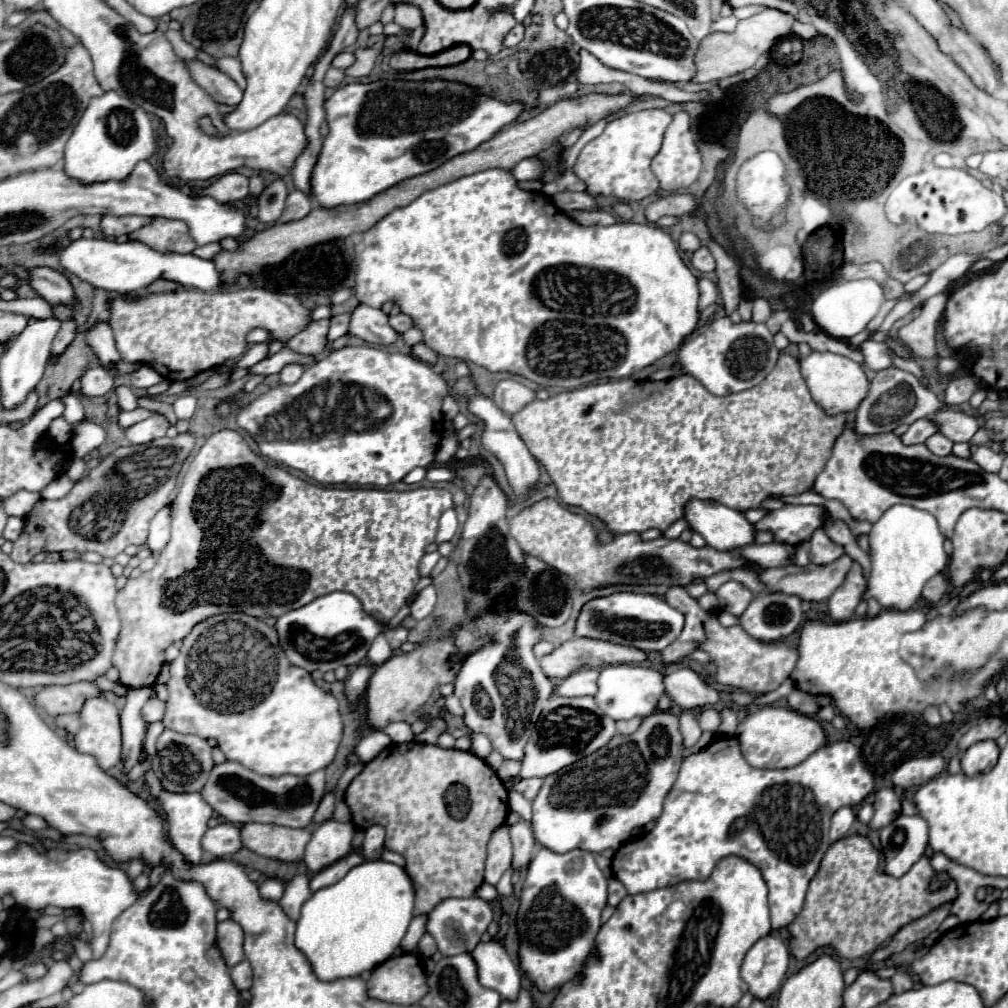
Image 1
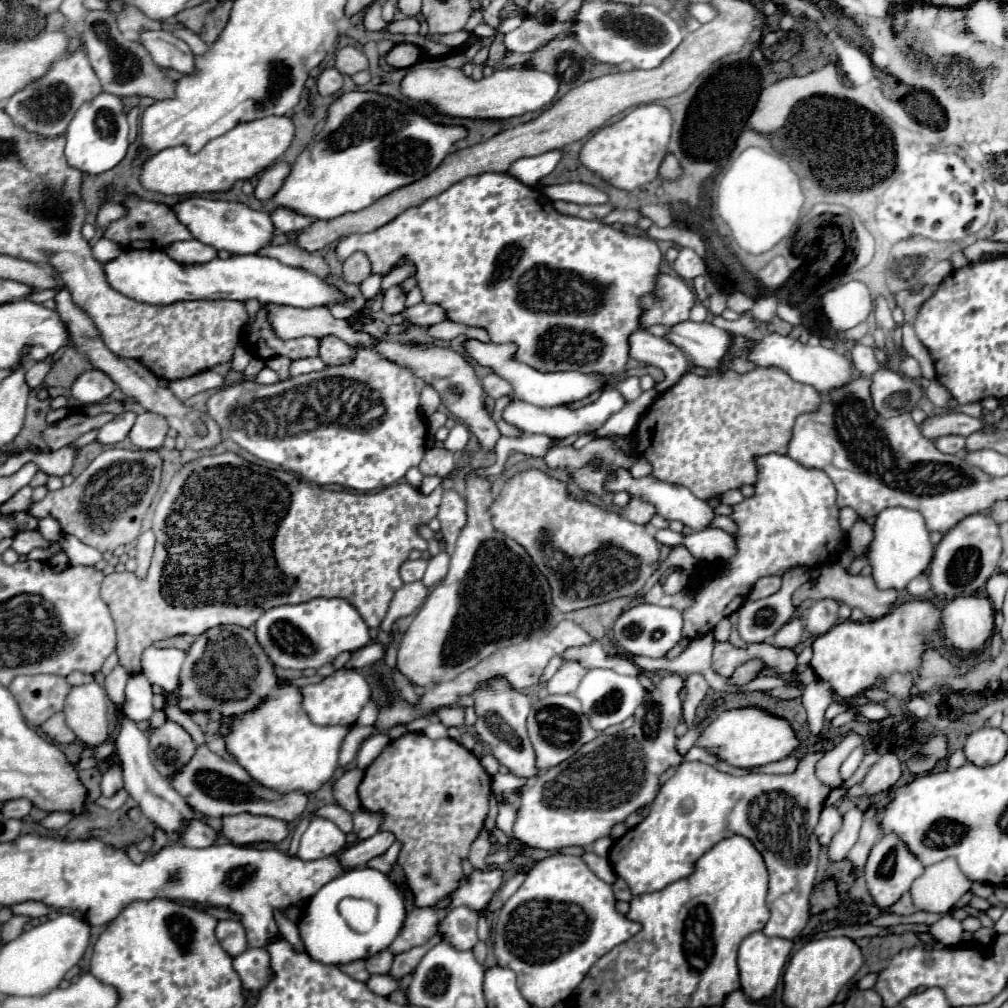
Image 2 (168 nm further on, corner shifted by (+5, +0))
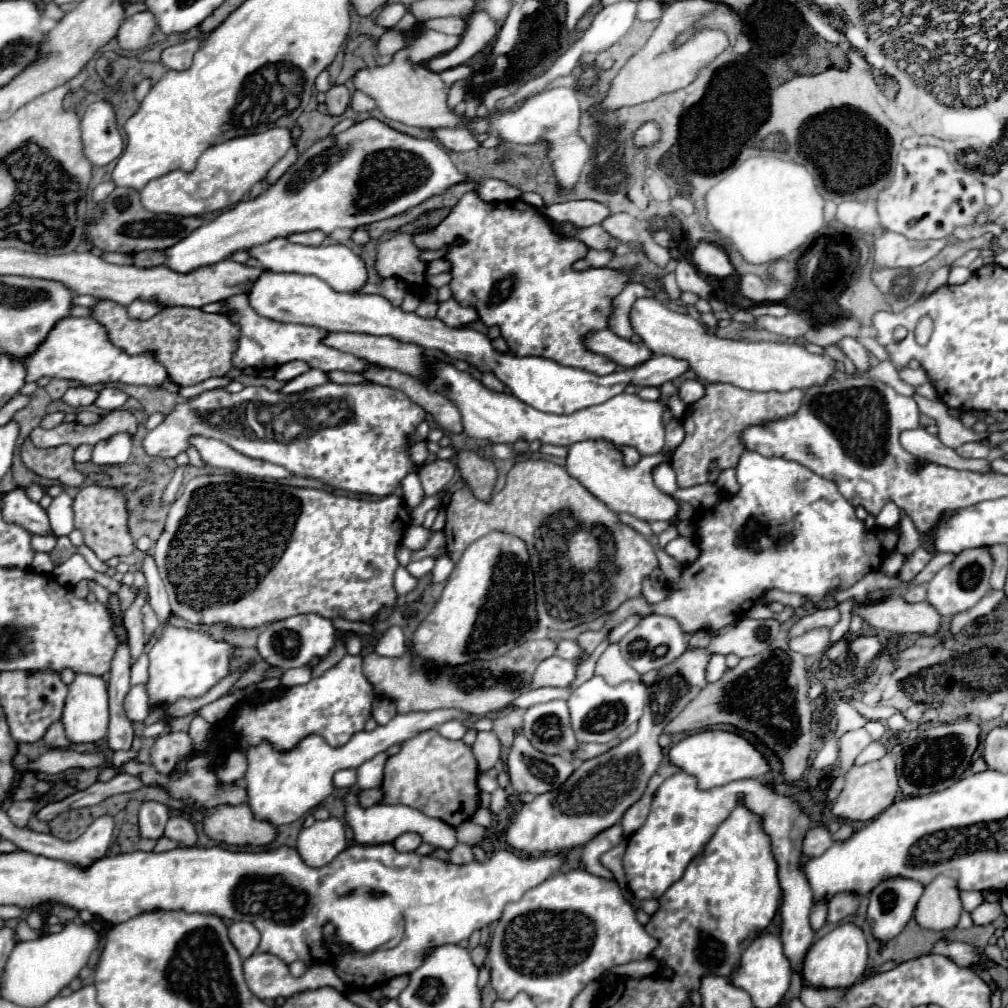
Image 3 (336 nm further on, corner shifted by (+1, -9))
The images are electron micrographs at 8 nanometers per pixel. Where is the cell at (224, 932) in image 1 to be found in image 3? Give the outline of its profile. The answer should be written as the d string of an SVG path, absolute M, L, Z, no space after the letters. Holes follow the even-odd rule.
M234 922L228 928L228 936L242 958L252 956L260 944L260 932L250 922Z

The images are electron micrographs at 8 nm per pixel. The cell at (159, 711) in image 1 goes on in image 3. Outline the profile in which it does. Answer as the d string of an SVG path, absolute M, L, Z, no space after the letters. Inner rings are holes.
M142 684L130 688L128 696L124 698L124 710L126 710L128 720L132 720L132 722L144 722L146 716L154 710L148 702L148 694Z

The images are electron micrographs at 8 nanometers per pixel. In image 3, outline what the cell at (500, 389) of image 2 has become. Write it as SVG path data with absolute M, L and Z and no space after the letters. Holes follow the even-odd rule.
M484 372L482 374L482 384L494 392L502 392L504 390L504 384L494 376L494 372Z

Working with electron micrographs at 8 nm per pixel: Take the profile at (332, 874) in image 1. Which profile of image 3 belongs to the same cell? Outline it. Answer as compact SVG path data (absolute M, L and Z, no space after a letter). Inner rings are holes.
M412 832L402 834L402 836L398 836L394 840L394 846L396 846L398 852L414 852L420 844L422 844L422 838L416 836L416 834L412 834Z

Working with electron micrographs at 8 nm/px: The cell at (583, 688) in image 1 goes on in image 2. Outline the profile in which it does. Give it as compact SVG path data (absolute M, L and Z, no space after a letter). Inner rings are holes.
M566 661L558 673L546 683L548 693L558 693L558 695L566 695L566 693L574 693L576 687L580 685L580 679L584 679L584 675L588 673L586 667L582 667L576 661Z

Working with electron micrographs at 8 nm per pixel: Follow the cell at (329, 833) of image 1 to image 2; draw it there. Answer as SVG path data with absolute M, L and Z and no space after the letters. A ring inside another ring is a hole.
M314 817L300 839L298 857L302 861L324 859L340 853L344 847L346 847L346 835L332 821Z

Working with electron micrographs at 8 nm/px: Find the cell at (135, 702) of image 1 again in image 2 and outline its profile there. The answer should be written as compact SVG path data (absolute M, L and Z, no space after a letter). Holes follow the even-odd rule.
M118 765L108 767L108 771L102 777L102 795L112 797L118 789L122 789L122 769Z

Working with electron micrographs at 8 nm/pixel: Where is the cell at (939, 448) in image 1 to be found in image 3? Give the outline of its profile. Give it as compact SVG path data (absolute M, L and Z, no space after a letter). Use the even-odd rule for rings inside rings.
M970 442L956 448L956 452L964 458L988 458L988 446L982 442Z

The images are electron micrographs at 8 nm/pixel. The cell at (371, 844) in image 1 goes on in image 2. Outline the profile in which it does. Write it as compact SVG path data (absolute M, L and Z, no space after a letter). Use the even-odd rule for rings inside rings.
M358 809L354 815L354 833L358 839L370 839L372 835L378 833L380 823L382 823L382 815L378 813L370 813L366 809Z

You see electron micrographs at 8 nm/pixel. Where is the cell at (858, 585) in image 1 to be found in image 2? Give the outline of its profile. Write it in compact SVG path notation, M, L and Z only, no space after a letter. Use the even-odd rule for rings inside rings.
M822 599L816 601L804 617L804 625L808 629L808 633L812 637L826 633L828 629L832 629L838 623L838 607L840 603L834 599Z

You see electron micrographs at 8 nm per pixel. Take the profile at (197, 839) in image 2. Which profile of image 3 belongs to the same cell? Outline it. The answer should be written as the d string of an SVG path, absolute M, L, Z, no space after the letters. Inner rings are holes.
M170 816L168 824L166 824L166 838L178 840L184 846L194 846L196 844L196 830L188 818Z

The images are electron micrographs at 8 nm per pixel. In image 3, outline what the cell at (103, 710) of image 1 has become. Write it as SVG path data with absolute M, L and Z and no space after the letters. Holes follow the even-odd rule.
M76 674L68 686L66 706L62 712L62 724L70 742L98 742L108 732L108 688L102 676Z

